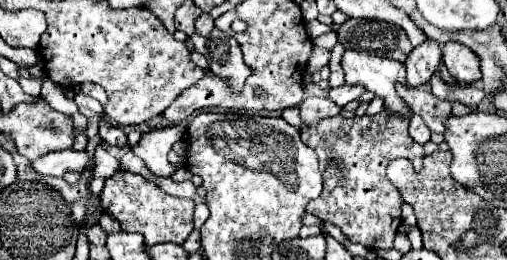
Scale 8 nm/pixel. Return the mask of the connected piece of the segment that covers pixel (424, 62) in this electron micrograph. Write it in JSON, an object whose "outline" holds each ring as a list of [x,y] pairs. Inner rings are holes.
{"outline":[[[426,39],[422,45],[412,49],[406,59],[406,83],[408,87],[420,87],[428,83],[438,65],[442,63],[442,47],[438,41]]]}

